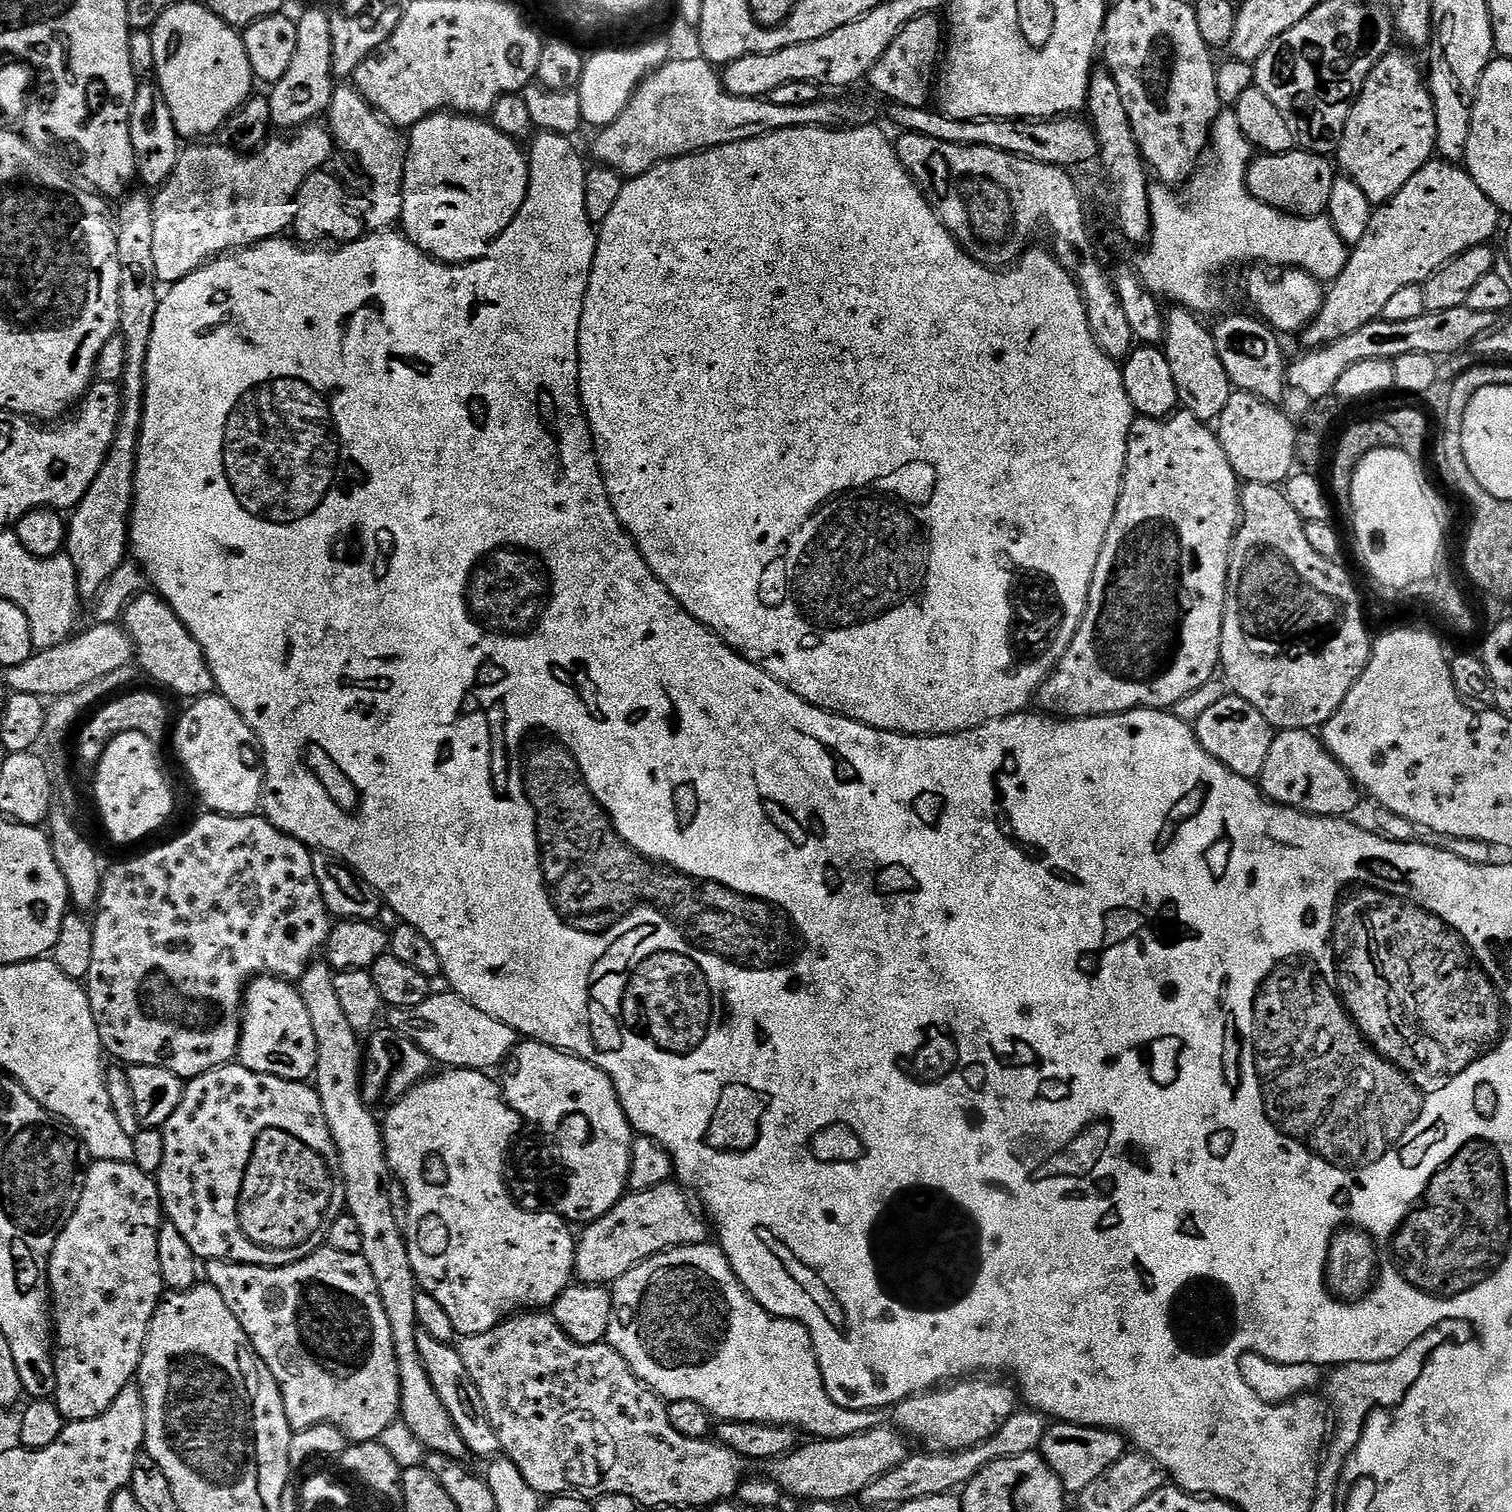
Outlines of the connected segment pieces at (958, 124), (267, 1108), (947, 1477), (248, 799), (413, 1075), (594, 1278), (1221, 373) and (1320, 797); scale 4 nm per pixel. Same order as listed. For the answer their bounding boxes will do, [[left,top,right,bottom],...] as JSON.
[[888,102,1100,170],[158,1062,346,1268],[862,1410,1050,1509],[175,694,264,816],[362,1026,434,1106],[575,1182,709,1286],[1162,307,1233,422],[1258,728,1361,818]]

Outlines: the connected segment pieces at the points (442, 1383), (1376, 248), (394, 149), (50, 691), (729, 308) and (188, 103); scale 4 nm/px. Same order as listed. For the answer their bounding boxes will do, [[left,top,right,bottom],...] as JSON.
[[418,1330,500,1458],[1303,158,1501,348],[326,82,408,226],[6,623,133,698],[578,126,1134,736],[150,3,254,142]]

